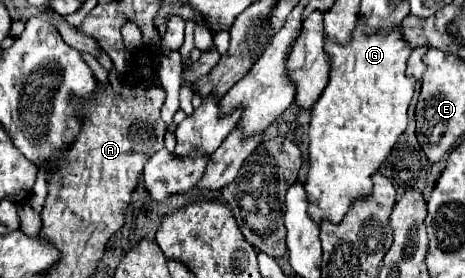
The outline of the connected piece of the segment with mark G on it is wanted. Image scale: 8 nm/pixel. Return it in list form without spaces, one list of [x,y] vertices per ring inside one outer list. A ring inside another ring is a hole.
[[[360,16],[348,44],[336,44],[334,40],[326,42],[326,50],[332,56],[330,80],[318,102],[312,108],[310,120],[310,172],[306,178],[306,194],[310,200],[310,216],[320,224],[322,220],[340,222],[350,208],[350,202],[362,196],[368,196],[372,190],[370,176],[380,168],[380,164],[390,154],[398,136],[406,130],[408,122],[408,104],[414,94],[416,78],[406,76],[406,62],[412,54],[412,46],[404,40],[404,34],[398,26],[386,30],[366,32],[366,22]]]

